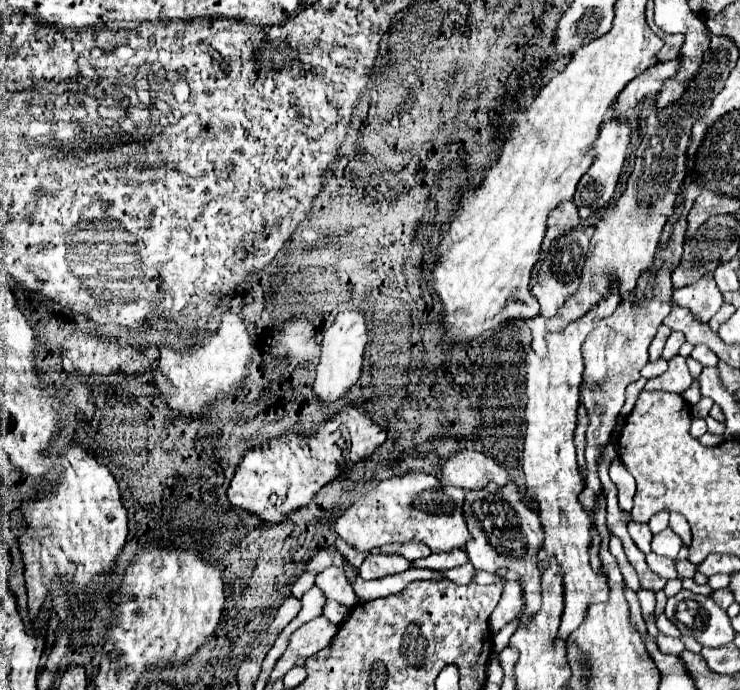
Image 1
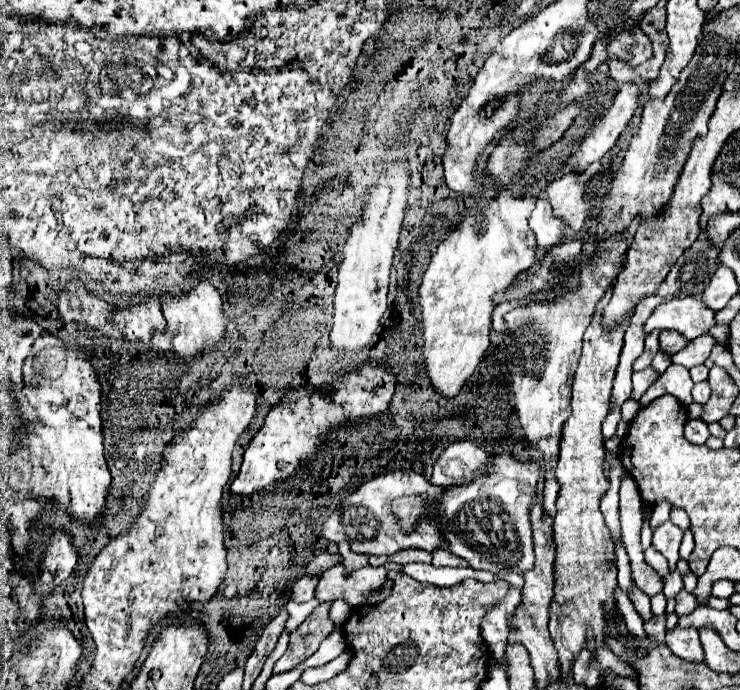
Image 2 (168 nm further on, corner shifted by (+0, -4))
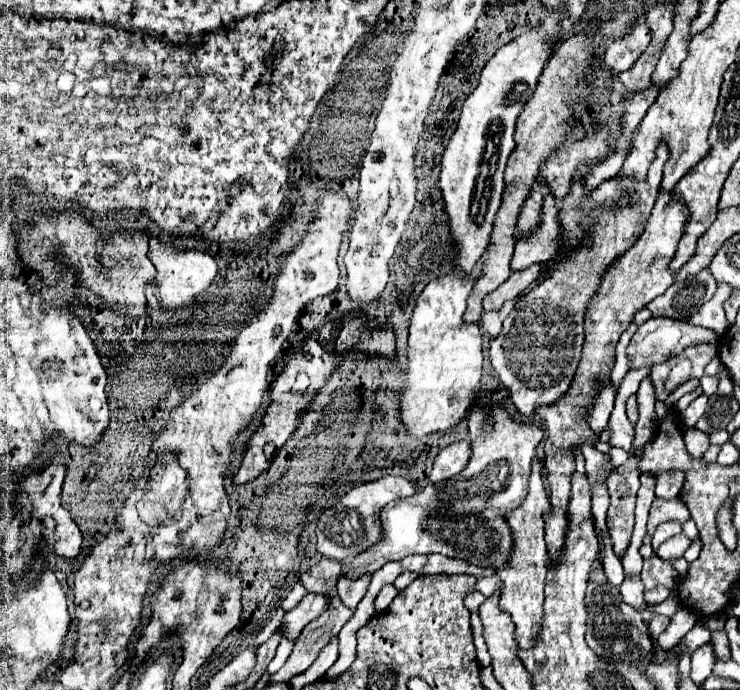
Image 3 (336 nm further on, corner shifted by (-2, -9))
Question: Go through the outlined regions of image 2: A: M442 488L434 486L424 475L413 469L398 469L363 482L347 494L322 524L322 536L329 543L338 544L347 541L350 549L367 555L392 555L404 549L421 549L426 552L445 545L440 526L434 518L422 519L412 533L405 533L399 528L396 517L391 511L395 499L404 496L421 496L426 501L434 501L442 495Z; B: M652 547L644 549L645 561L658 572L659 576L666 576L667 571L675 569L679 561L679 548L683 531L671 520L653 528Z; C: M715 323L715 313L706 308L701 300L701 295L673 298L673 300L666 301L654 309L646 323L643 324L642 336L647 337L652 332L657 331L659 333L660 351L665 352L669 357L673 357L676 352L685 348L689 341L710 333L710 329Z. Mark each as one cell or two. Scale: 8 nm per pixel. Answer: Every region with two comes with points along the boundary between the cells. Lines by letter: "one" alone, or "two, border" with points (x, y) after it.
A: one
B: two, border (652, 547), (655, 547), (664, 556), (669, 570)
C: two, border (659, 333), (663, 329), (675, 330), (688, 341)

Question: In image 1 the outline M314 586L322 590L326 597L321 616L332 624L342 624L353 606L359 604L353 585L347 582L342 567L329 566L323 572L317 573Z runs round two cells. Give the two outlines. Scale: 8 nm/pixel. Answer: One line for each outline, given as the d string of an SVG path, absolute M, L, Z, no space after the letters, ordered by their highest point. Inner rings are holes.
M329 566L323 572L317 573L314 586L322 590L326 599L339 602L348 609L353 609L353 606L359 604L353 585L347 582L342 567Z
M326 599L324 607L322 607L321 616L324 616L332 624L342 624L347 616L350 615L351 609L339 604L334 600Z

